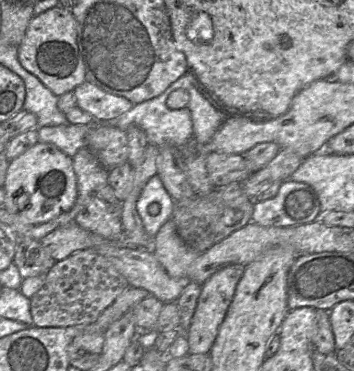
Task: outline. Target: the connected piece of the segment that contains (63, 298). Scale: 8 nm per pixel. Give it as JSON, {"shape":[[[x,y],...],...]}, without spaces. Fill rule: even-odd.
{"shape":[[[93,249],[79,250],[56,261],[42,287],[30,298],[33,326],[69,327],[92,323],[129,287],[126,278],[106,257]]]}

